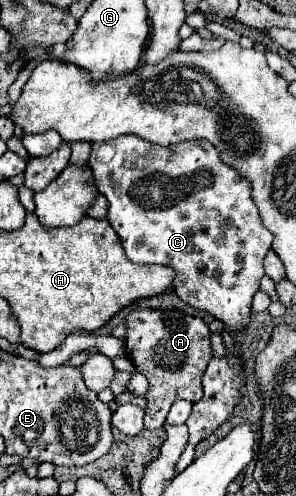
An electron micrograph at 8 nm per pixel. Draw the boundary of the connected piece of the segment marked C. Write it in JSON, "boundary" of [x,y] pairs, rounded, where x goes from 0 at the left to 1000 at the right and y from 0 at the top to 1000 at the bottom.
{"boundary":[[[395,274],[382,282],[314,286],[301,335],[321,351],[334,387],[368,407],[361,444],[395,468],[429,520],[443,528],[584,540],[584,589],[618,609],[720,633],[780,665],[821,665],[841,653],[855,593],[875,585],[875,565],[895,552],[889,520],[922,488],[848,399],[848,367],[787,335],[760,335],[726,294],[699,282],[605,286],[557,298],[503,290],[483,278]]]}

